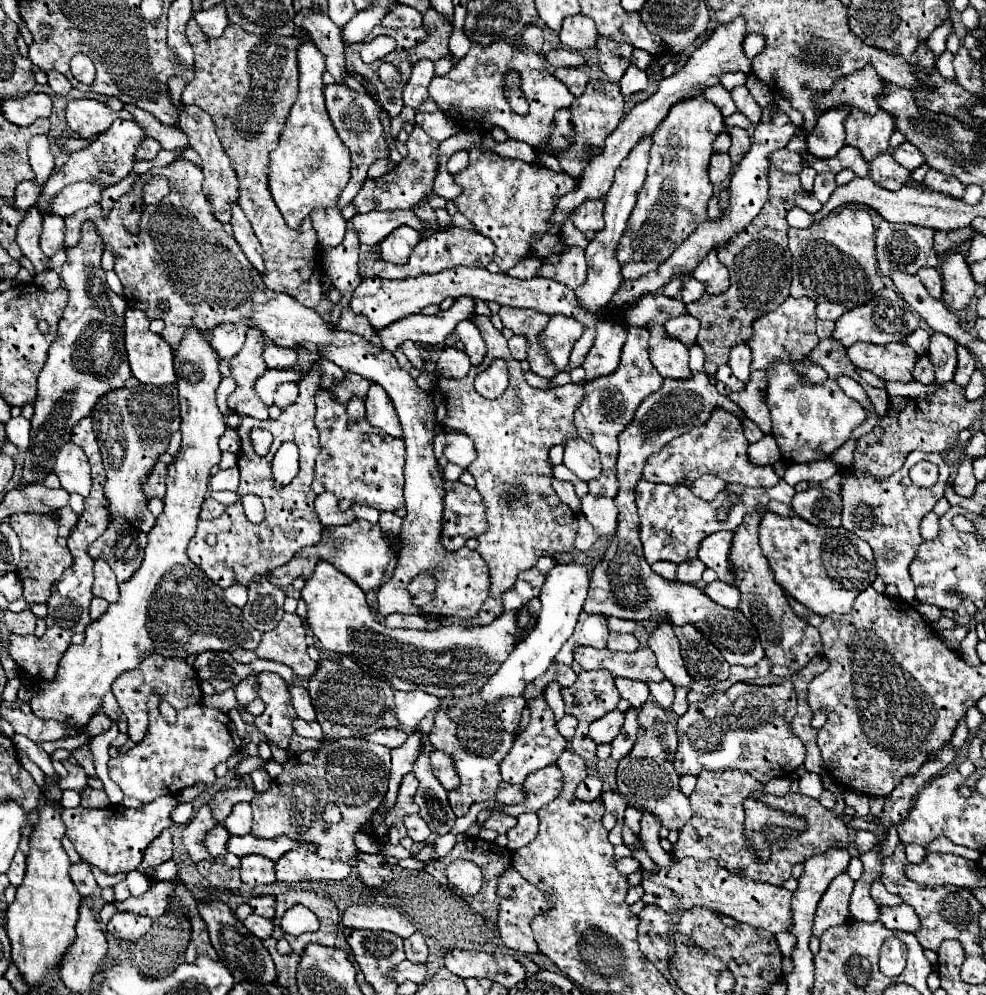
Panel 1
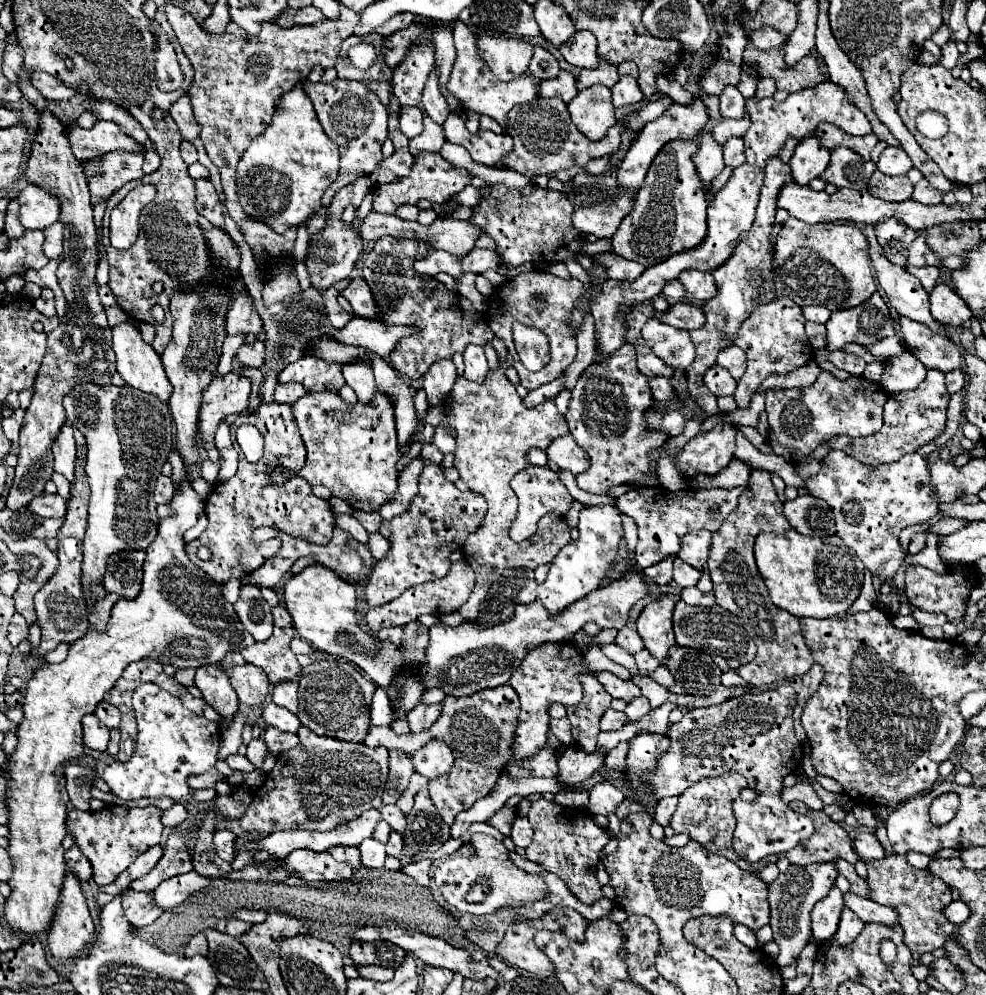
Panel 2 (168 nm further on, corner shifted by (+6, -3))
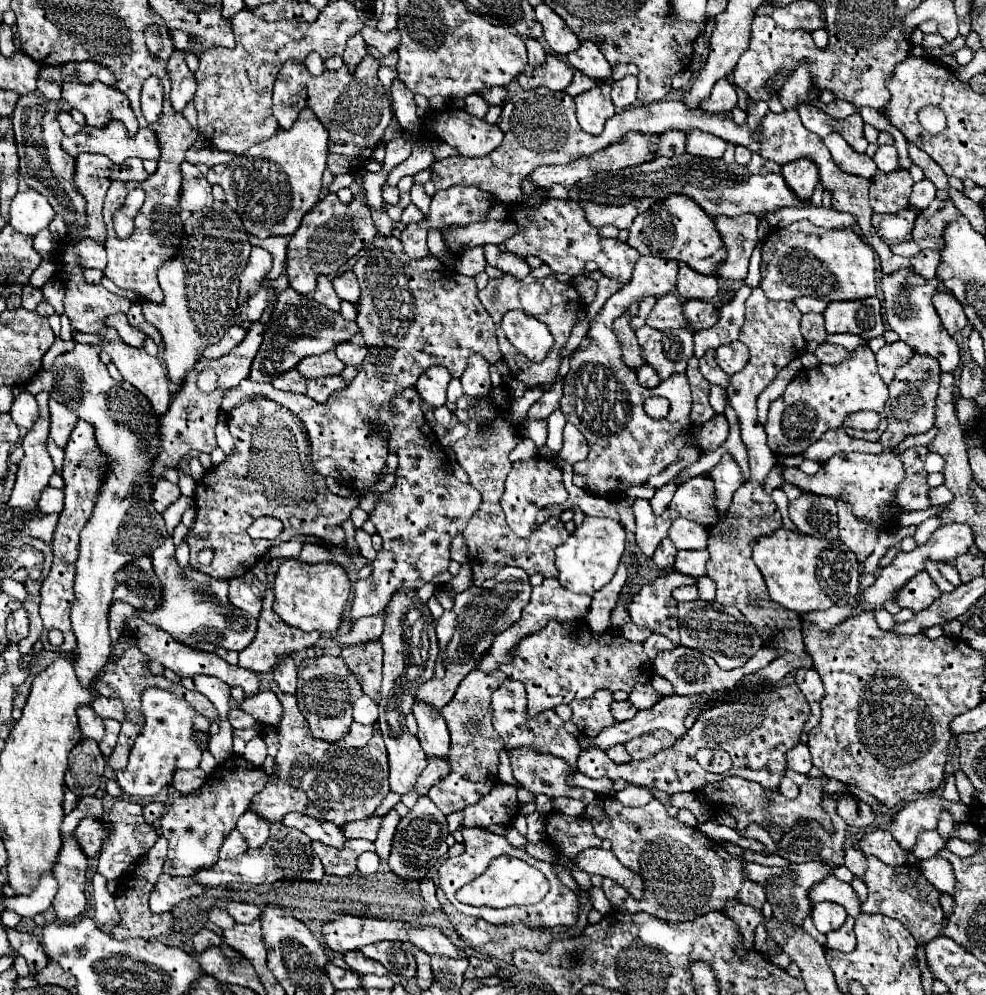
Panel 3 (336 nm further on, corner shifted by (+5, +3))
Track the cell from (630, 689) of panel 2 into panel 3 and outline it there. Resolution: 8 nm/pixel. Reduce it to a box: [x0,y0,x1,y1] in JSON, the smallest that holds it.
[498,620,654,714]

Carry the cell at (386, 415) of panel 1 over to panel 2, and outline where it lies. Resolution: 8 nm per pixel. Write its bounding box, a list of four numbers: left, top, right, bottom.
[343,364,377,406]

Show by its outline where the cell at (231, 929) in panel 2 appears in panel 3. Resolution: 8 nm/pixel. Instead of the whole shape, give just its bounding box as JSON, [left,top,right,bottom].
[208,906,236,930]

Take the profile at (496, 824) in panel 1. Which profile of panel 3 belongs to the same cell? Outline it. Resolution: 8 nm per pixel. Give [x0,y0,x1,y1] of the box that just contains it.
[462,782,518,828]

